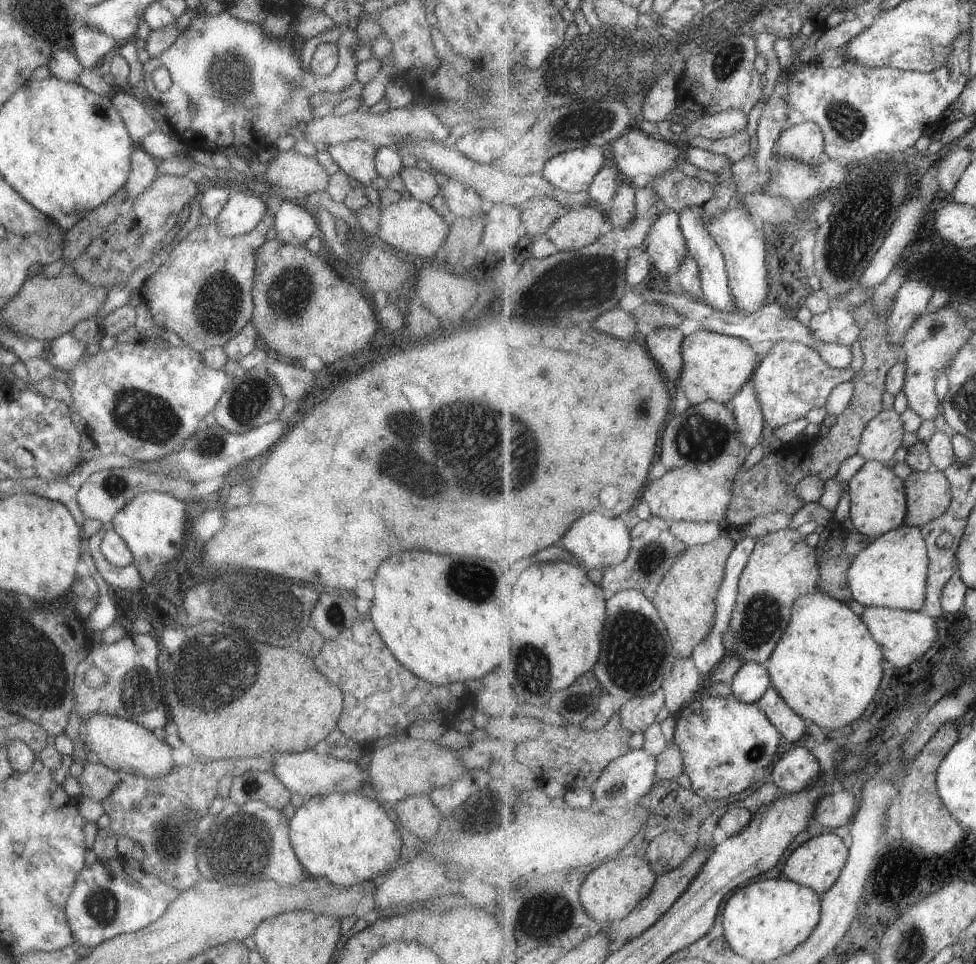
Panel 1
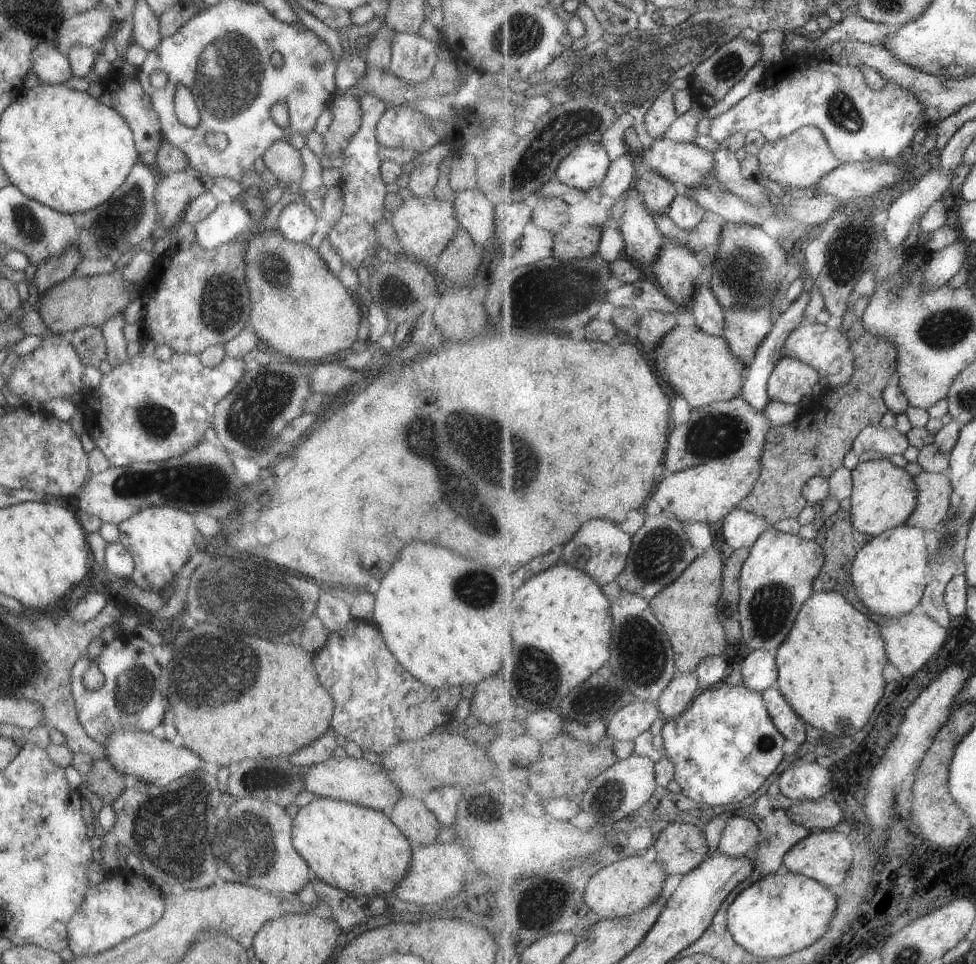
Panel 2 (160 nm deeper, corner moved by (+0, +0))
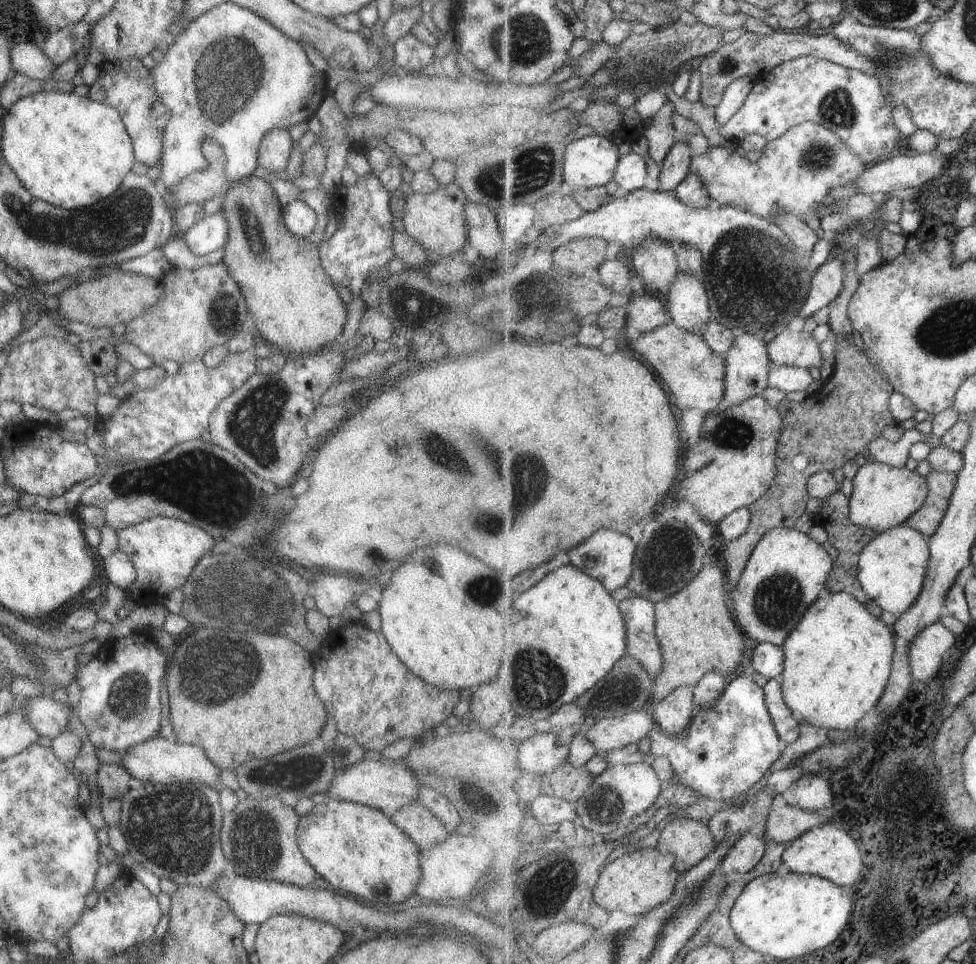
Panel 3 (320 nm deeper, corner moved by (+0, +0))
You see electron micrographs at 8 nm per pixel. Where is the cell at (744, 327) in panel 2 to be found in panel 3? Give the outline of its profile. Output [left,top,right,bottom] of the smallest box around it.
[717,332,771,411]

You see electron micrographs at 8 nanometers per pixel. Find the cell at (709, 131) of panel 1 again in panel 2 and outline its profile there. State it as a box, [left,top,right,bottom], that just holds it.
[709,59,929,163]

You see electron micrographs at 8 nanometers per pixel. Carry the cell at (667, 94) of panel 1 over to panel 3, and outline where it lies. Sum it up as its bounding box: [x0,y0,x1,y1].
[645,100,679,166]

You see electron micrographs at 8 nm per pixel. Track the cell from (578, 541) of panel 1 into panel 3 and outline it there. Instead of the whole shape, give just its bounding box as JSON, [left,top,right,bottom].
[569,530,637,592]

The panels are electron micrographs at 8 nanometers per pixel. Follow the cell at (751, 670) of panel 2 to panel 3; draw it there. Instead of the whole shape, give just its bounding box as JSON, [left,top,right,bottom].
[752,641,786,680]

